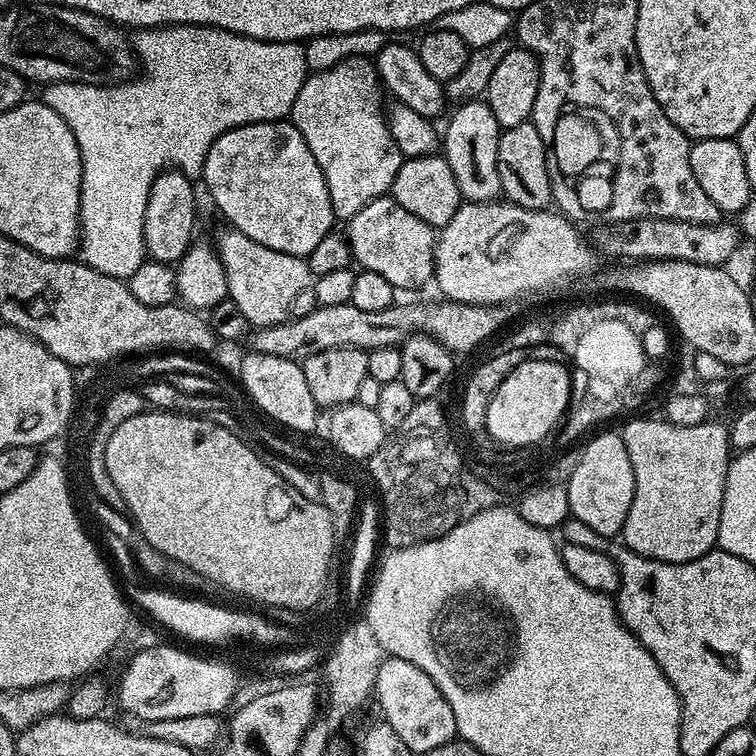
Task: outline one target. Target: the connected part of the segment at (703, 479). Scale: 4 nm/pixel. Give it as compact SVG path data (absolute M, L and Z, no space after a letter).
M665 418L632 420L619 434L626 442L630 466L634 466L634 502L622 529L623 547L658 562L681 564L717 547L718 522L722 518L722 498L726 490L726 474L730 463L728 428L709 418L696 426L674 425Z

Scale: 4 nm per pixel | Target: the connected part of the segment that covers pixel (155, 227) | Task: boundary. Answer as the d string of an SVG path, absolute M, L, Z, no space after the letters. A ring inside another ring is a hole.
M175 170L162 171L154 178L146 202L146 218L144 219L144 251L147 259L175 265L188 253L188 247L194 242L195 236L192 235L196 232L196 192L192 189L192 184L193 181L183 172Z

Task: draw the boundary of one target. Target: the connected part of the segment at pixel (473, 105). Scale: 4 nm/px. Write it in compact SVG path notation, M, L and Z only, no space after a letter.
M480 98L461 103L455 110L448 120L448 129L442 132L442 155L450 170L454 170L460 195L470 204L499 201L502 193L498 178L498 142L502 129L494 118L494 110Z

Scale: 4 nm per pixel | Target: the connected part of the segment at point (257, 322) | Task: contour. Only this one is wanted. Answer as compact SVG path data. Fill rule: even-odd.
M229 227L227 231L214 240L214 247L216 253L220 255L220 261L226 272L228 299L236 303L238 310L242 310L242 314L253 329L278 326L291 320L297 320L317 307L314 298L317 276L310 270L305 257L291 256L290 254L282 254L278 250L270 250L270 246L262 246L258 242L246 238L246 234L242 234L237 228Z

